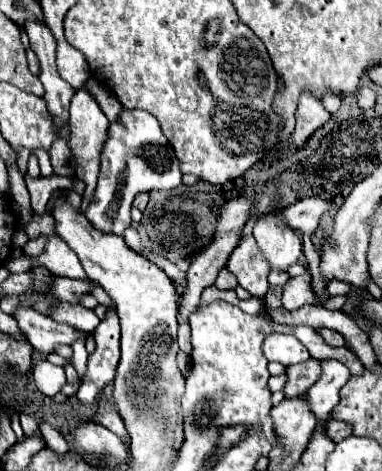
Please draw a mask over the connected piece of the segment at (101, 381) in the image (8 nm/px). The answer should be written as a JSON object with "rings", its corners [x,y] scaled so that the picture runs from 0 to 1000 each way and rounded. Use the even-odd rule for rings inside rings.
{"rings":[[[280,650],[280,671],[264,679],[264,688],[254,692],[254,739],[243,752],[233,752],[228,764],[228,790],[217,798],[217,811],[202,828],[202,845],[212,854],[243,854],[249,841],[259,837],[259,828],[280,815],[296,811],[301,803],[301,781],[312,769],[312,675],[306,662],[296,658],[296,650]]]}

